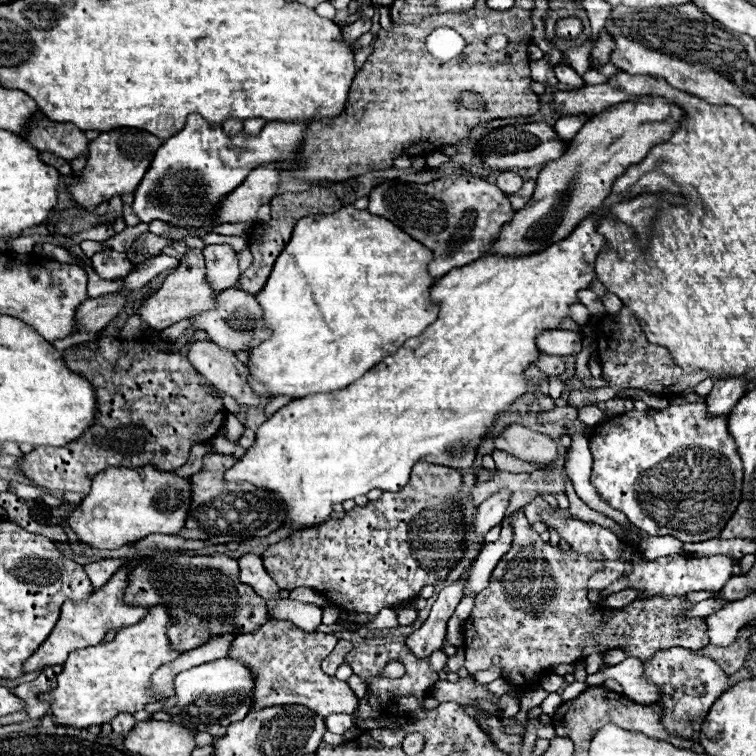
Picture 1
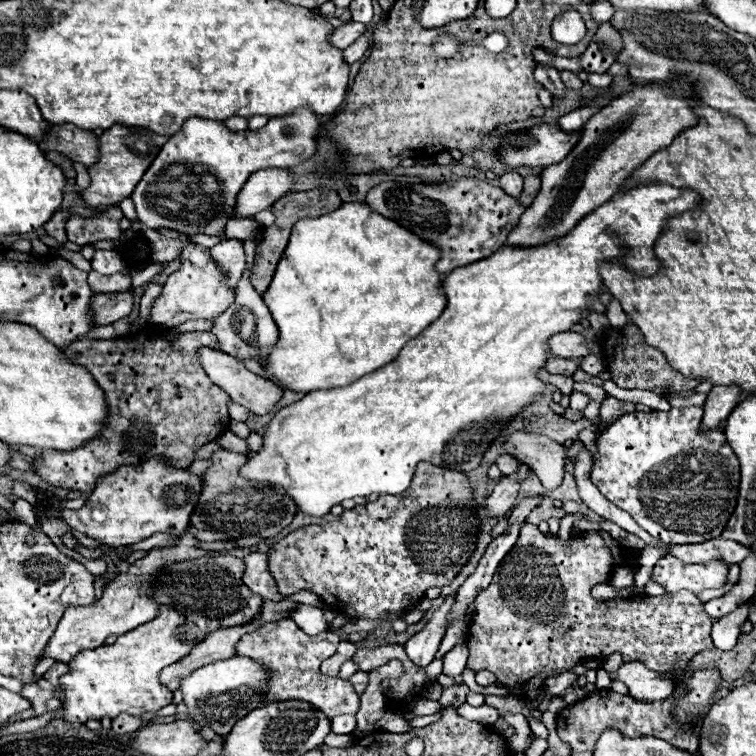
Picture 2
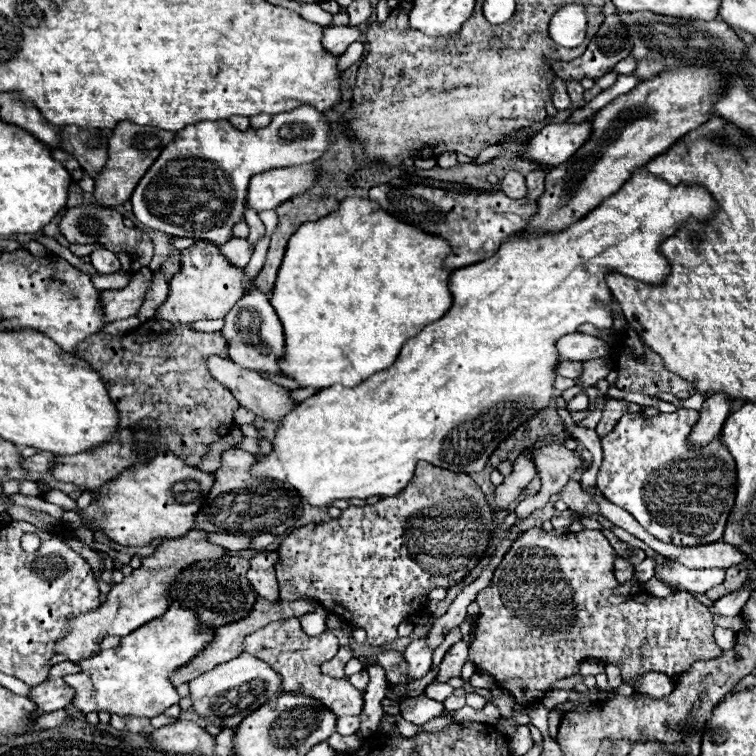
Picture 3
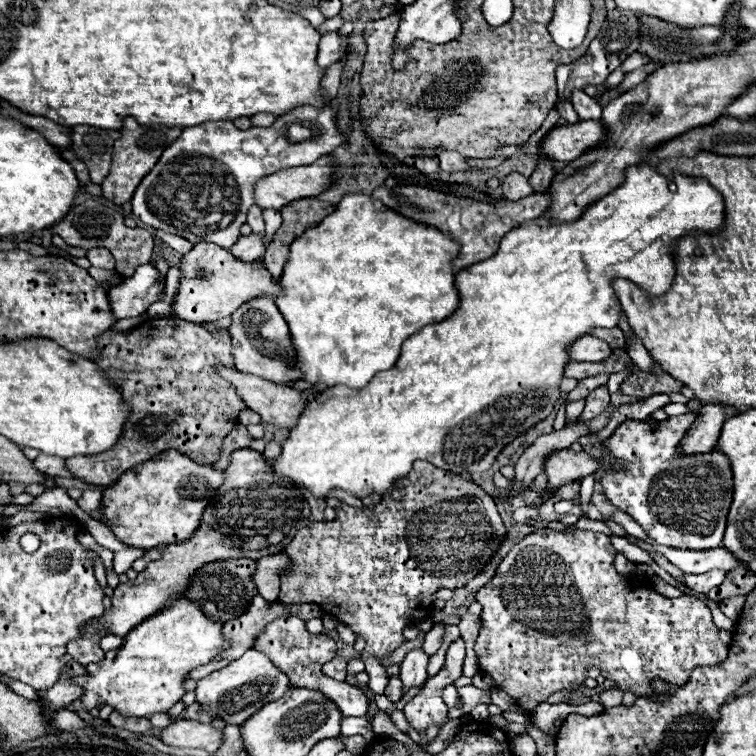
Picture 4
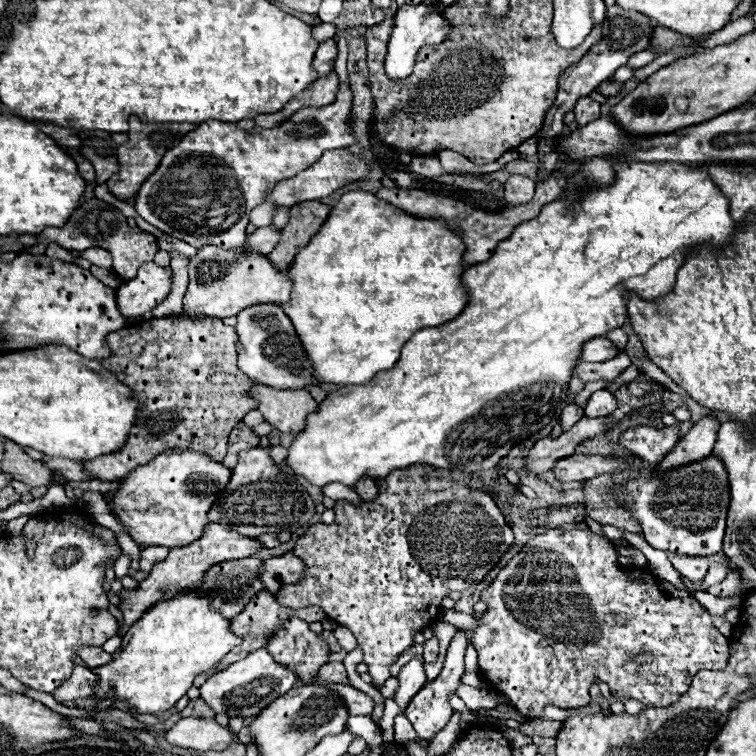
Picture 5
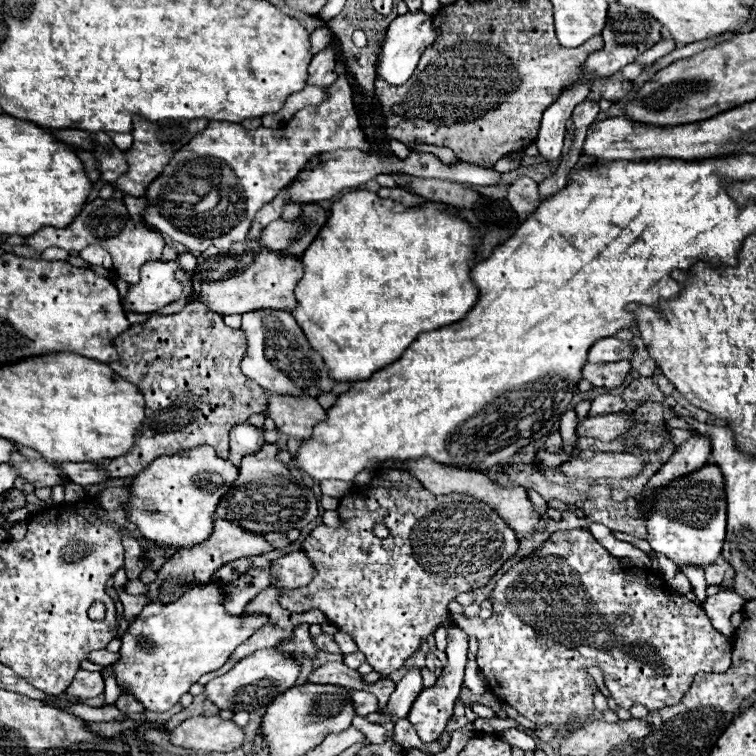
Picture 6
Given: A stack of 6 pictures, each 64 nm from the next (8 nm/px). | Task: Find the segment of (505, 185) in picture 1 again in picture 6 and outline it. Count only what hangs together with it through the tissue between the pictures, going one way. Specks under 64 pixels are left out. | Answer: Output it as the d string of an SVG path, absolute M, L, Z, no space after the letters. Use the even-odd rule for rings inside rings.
M518 178L508 190L508 202L520 218L528 218L540 204L538 184L532 178Z

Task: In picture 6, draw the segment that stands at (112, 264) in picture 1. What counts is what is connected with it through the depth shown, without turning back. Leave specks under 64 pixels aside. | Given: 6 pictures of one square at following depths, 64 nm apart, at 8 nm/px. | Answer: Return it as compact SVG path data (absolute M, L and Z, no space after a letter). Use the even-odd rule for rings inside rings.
M84 248L80 252L80 258L84 258L86 262L94 264L94 266L102 266L102 268L112 268L112 256L108 256L108 252L104 252L104 248Z

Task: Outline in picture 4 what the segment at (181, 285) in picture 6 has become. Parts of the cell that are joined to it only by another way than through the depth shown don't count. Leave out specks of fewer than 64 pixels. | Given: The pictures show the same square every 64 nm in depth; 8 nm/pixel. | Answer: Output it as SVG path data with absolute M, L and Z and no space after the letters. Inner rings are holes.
M142 264L136 268L136 274L126 278L122 284L108 290L110 306L114 316L134 318L142 316L154 302L160 300L164 292L164 282L160 280L160 272L152 264Z

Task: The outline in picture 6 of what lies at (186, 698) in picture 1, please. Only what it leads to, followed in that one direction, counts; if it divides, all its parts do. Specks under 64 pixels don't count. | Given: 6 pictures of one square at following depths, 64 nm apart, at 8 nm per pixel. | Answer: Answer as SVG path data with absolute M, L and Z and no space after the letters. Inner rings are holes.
M264 648L264 650L256 650L254 654L242 658L224 676L218 676L218 678L210 680L204 686L204 694L220 710L230 708L234 712L238 712L238 710L254 712L254 710L260 710L264 706L268 706L276 696L280 696L286 690L294 688L296 680L298 680L298 674L300 674L300 660L296 660L294 656L288 656L288 654L280 652L276 648Z

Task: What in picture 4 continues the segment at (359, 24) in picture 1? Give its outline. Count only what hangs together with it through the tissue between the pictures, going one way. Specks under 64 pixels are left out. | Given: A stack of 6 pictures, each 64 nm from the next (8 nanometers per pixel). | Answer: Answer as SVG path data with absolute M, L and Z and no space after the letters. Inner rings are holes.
M330 32L330 34L322 36L320 46L318 46L318 66L328 68L330 64L338 62L342 58L344 48L346 48L346 44L340 44L338 32Z

